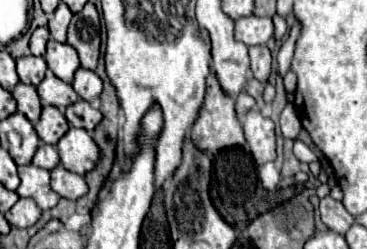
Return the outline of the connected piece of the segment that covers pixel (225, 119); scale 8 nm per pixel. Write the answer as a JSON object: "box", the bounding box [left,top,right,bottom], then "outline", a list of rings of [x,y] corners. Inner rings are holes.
{"box":[190,71,244,153],"outline":[[[210,71],[206,79],[206,97],[190,135],[196,139],[196,145],[208,153],[216,151],[216,147],[244,143],[242,123],[236,115],[236,99],[220,87],[214,71]]]}

